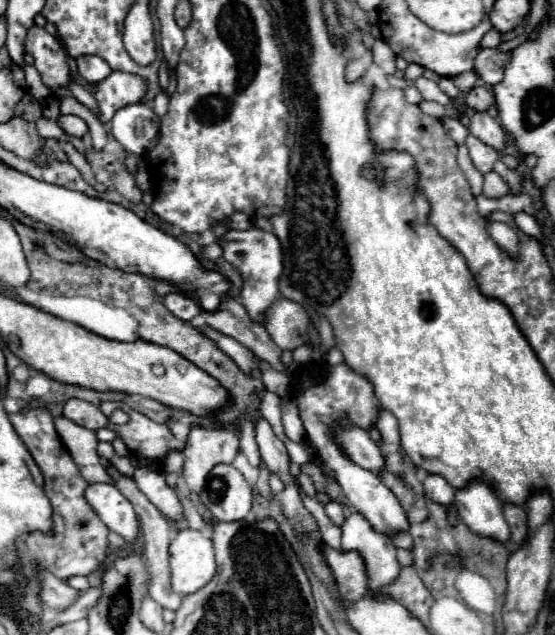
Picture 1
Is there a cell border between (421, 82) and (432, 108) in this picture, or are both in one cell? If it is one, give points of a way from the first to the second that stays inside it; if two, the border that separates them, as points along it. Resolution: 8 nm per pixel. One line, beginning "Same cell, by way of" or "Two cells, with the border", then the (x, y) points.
Two cells, with the border (423, 100), (437, 101), (438, 103), (441, 103), (442, 105), (449, 107)

